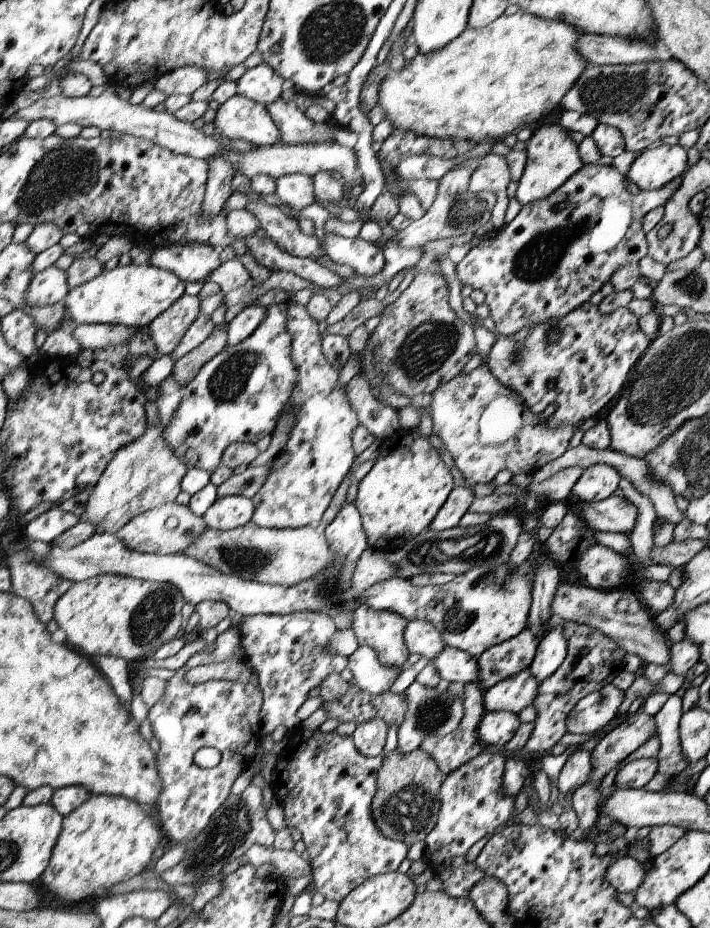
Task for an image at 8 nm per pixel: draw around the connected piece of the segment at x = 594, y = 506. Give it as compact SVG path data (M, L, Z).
M612 495L602 501L580 502L582 520L593 530L629 535L633 532L638 510L625 496Z

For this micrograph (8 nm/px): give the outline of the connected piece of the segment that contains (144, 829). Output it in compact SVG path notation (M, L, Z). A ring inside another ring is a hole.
M92 795L84 805L65 816L64 826L61 838L53 850L53 857L50 858L49 868L41 878L42 886L48 893L56 894L64 902L72 902L74 907L86 898L101 895L110 886L128 881L148 868L152 852L160 840L160 830L150 820L150 816L138 806L138 802L124 796Z

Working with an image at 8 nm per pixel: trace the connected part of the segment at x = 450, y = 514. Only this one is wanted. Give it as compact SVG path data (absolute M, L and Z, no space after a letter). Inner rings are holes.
M455 487L427 530L440 532L459 526L461 518L469 511L474 500L474 492L470 488Z

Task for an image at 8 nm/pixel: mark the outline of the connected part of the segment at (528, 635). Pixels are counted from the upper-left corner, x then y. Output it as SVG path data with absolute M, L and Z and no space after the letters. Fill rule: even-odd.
M528 627L511 640L493 645L478 657L478 683L484 691L522 670L530 667L540 638L536 638Z

